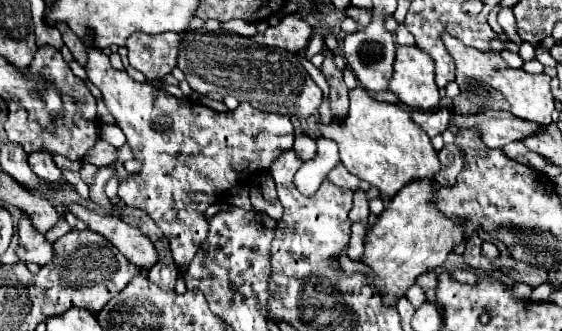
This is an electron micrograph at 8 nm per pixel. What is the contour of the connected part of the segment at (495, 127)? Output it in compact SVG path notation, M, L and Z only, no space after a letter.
M490 110L490 116L488 114L474 114L474 116L452 114L450 126L454 130L462 130L462 128L480 130L480 138L488 148L502 148L508 142L522 140L528 134L538 134L538 130L542 130L542 126L536 122L520 120L510 112L496 112L496 110Z

